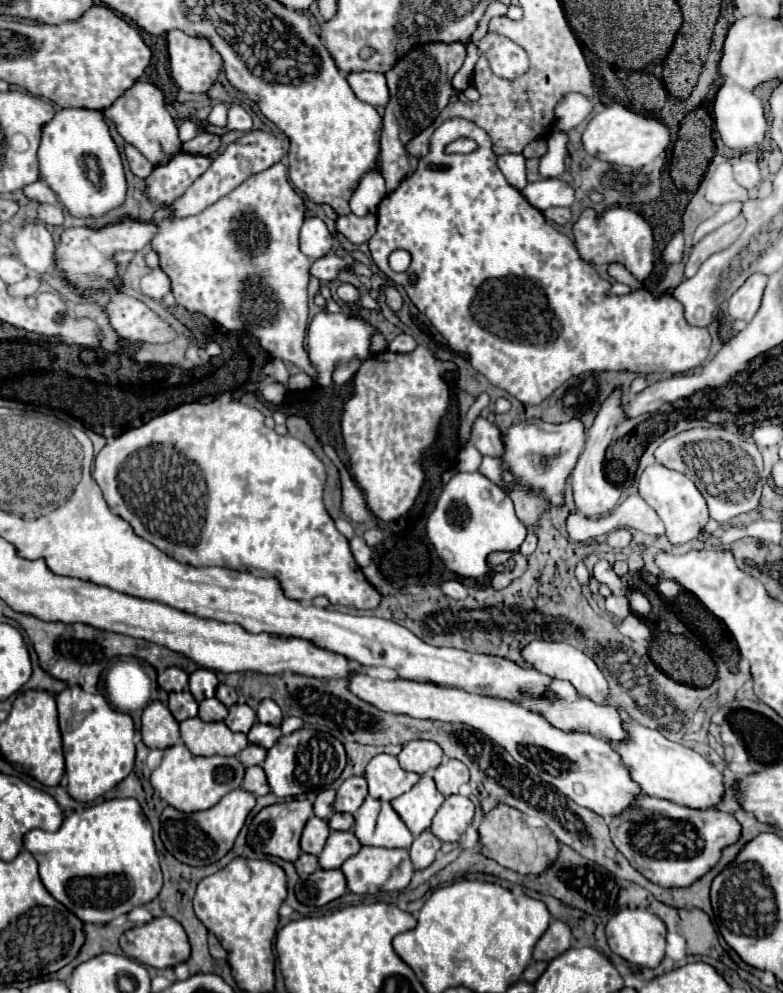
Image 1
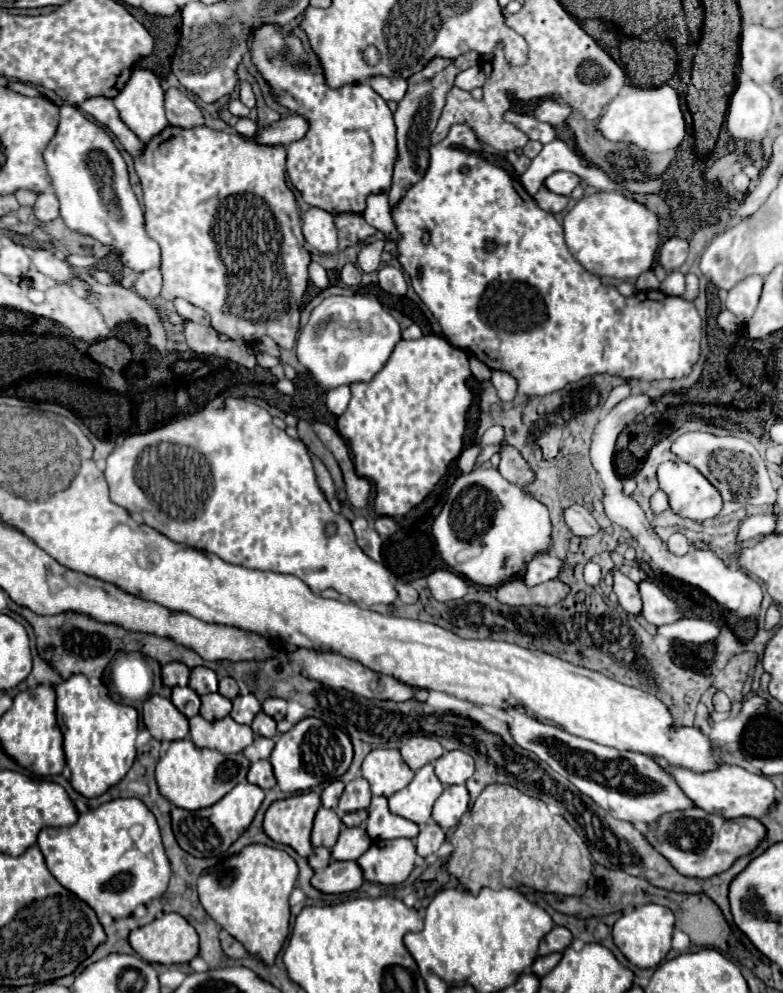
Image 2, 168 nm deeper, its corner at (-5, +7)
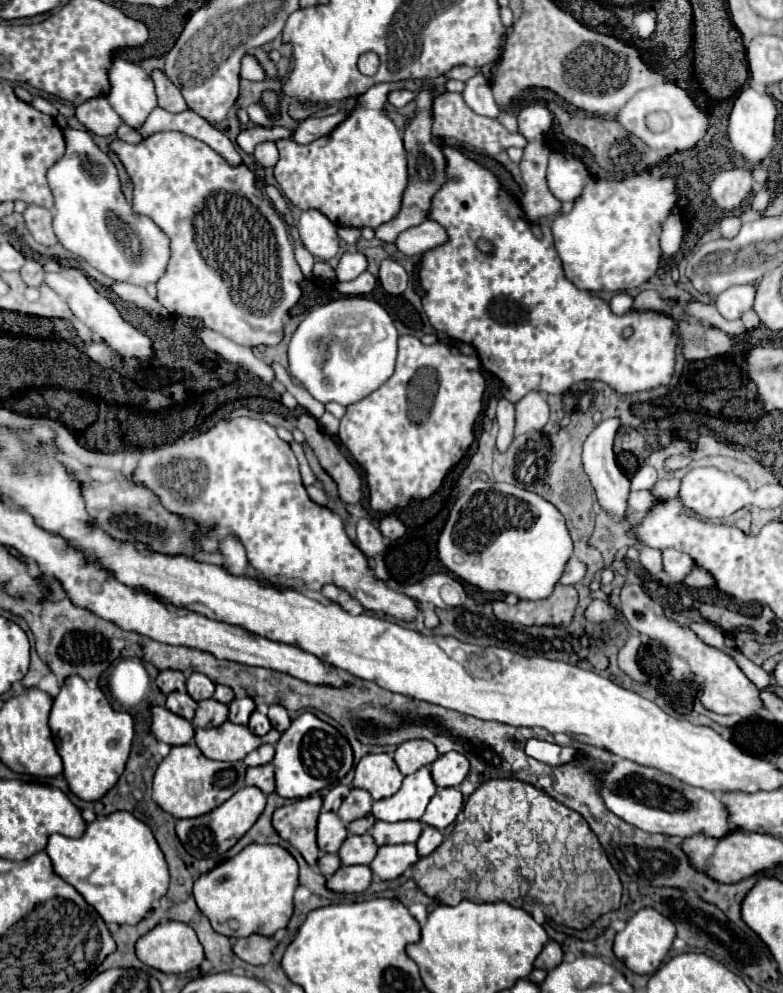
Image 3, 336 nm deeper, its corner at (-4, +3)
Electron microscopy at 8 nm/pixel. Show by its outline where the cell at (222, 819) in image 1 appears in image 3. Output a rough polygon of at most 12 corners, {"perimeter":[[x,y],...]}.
{"perimeter":[[243,787],[211,813],[179,819],[187,853],[215,859],[253,827],[267,797]]}

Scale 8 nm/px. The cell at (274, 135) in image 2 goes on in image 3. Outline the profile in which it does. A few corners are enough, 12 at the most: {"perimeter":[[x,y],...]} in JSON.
{"perimeter":[[349,115],[309,117],[293,133],[297,143],[311,143],[329,135]]}

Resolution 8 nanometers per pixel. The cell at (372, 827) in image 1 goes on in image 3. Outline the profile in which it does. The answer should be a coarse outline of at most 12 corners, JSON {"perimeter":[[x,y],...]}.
{"perimeter":[[377,821],[371,835],[377,845],[415,843],[421,821]]}

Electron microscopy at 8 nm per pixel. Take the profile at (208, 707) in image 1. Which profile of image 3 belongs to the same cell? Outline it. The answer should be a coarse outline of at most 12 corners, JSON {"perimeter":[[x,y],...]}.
{"perimeter":[[215,699],[199,701],[193,725],[219,727],[229,707]]}

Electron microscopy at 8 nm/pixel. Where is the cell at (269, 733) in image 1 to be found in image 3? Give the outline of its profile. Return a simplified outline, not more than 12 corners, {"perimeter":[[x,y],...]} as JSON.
{"perimeter":[[253,711],[247,727],[255,735],[271,731],[267,715]]}

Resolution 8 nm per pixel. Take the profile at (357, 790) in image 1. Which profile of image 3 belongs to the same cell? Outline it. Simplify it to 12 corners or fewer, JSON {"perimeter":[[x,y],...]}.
{"perimeter":[[351,789],[337,811],[343,823],[369,815],[373,799],[367,791]]}

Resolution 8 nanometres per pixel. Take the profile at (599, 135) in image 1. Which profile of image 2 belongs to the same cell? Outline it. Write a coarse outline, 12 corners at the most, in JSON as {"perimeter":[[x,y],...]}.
{"perimeter":[[670,85],[626,87],[598,119],[610,141],[648,153],[686,137]]}

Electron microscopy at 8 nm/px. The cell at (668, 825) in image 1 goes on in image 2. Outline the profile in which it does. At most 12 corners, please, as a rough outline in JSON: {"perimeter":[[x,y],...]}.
{"perimeter":[[692,807],[654,839],[680,875],[708,879],[754,851],[764,825]]}

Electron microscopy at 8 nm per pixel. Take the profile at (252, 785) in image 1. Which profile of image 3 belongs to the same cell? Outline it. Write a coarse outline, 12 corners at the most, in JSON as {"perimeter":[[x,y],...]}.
{"perimeter":[[271,763],[247,767],[245,783],[265,795],[275,791]]}

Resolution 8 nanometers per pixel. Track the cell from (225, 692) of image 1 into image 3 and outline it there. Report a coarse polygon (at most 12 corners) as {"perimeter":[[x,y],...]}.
{"perimeter":[[217,685],[215,695],[219,703],[229,705],[235,699],[233,689]]}

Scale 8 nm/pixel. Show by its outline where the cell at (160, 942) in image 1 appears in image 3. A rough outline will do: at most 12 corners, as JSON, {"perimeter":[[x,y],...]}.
{"perimeter":[[163,921],[137,941],[137,957],[175,975],[205,959],[195,931]]}

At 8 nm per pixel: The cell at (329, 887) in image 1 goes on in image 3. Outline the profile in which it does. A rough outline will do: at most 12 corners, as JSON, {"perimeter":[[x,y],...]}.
{"perimeter":[[369,865],[341,867],[327,879],[337,893],[361,893],[373,881]]}

